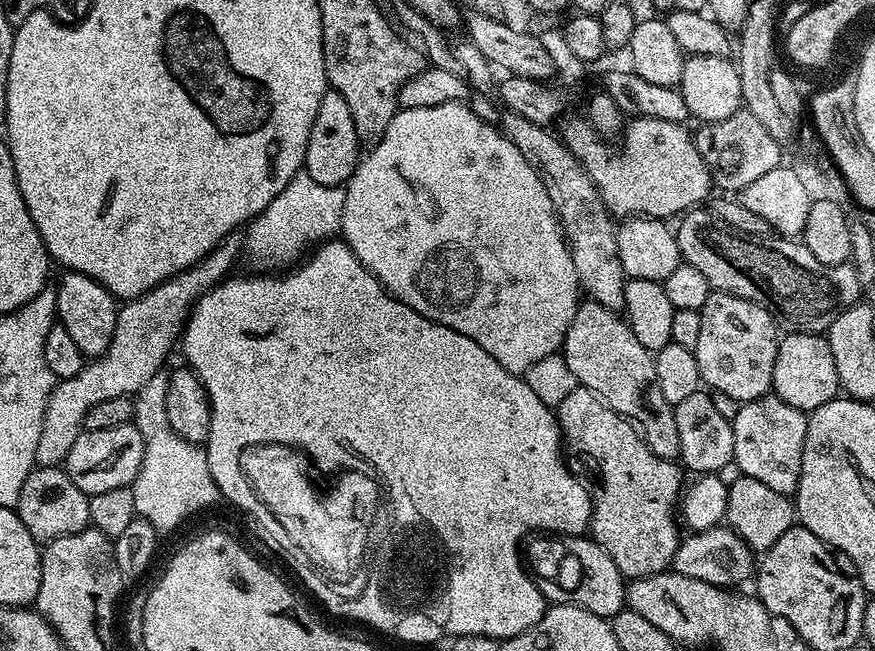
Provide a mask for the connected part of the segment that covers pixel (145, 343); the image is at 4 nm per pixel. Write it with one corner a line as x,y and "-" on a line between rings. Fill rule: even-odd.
243,231
231,232
210,254
206,254
194,266
187,268
168,280
162,281
157,288
152,288
136,300
129,300
119,305
116,313
116,329
110,346
101,356
89,359
74,378
59,381
52,389
50,398
44,407
42,418
42,434
38,438
36,464
42,468
54,468
63,465
66,454
70,454
70,446
80,437
84,428
86,414
98,402
106,402
110,398
135,397
136,393
154,378
165,367
164,359
172,348
172,343
182,336
188,313
193,304
204,293
229,279
236,258
244,249

